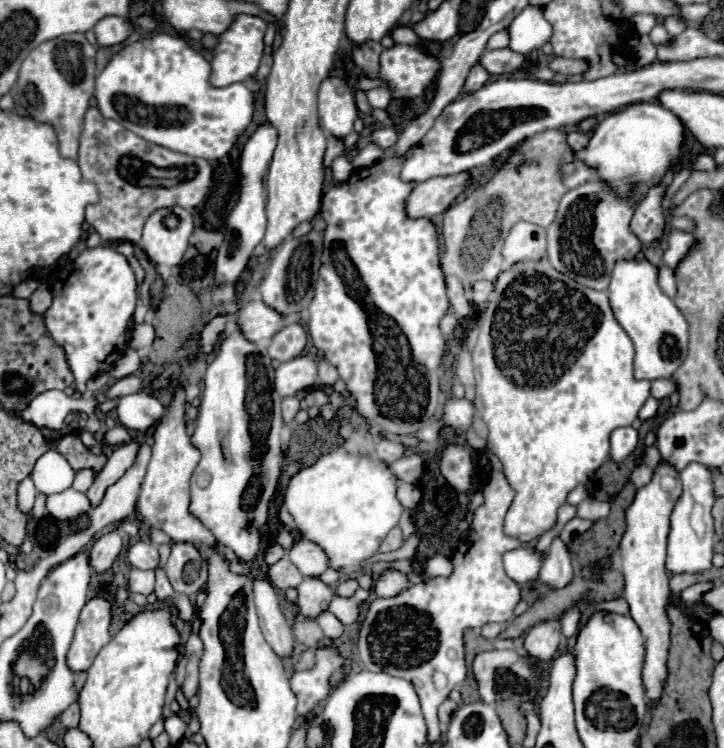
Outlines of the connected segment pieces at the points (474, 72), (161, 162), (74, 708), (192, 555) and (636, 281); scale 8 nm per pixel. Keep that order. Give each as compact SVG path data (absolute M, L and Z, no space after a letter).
M476 62L468 74L468 80L464 84L464 92L476 92L476 88L482 88L488 80L490 80L490 74L486 72L486 68L480 62Z
M88 108L80 138L78 164L82 176L98 186L104 202L86 208L86 222L102 236L102 240L138 242L146 218L158 208L194 208L212 184L212 168L204 158L184 156L168 148L148 144L144 138L126 130L110 118L102 118L98 108Z
M78 702L70 704L62 716L60 716L60 722L66 726L66 728L76 728L78 726L78 720L80 720L80 708L78 708Z
M174 542L172 554L166 562L166 576L176 592L196 594L204 588L208 570L202 552L188 542Z
M622 260L616 264L610 280L610 304L616 320L628 332L634 342L634 378L636 380L658 380L672 378L674 370L684 362L688 354L688 322L676 308L674 300L668 298L658 286L658 268L648 260Z

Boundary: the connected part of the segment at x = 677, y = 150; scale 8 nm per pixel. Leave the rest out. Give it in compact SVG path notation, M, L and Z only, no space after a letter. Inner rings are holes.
M636 102L608 114L590 136L586 148L576 152L586 166L620 198L630 198L640 186L656 186L664 180L666 172L680 164L684 146L684 124L676 114L656 102Z

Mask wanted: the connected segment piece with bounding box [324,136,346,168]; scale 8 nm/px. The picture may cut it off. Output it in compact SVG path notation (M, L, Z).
M328 136L328 148L326 148L326 154L324 154L324 166L330 168L332 160L338 158L340 154L344 154L344 150L346 150L346 148L344 148L344 142L342 142L340 138Z

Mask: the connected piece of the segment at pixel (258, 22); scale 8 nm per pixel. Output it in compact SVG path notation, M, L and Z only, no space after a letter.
M240 14L232 22L232 26L218 36L218 46L214 48L214 60L212 60L212 84L216 86L228 86L234 82L246 82L250 76L258 70L262 52L264 52L264 32L266 22L256 16Z

